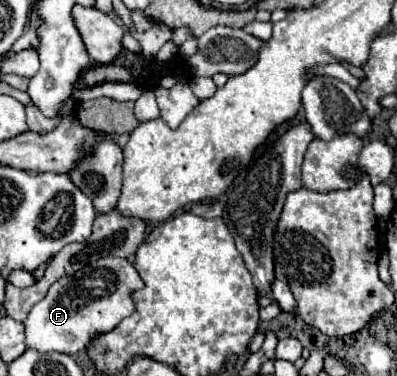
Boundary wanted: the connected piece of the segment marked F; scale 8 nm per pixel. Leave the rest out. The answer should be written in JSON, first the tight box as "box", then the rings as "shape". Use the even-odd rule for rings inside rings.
{"box":[25,257,145,355],"shape":[[[103,257],[95,261],[81,279],[77,279],[77,273],[65,275],[55,281],[49,287],[49,293],[29,311],[25,319],[25,343],[29,349],[35,349],[39,353],[57,351],[75,355],[79,351],[85,351],[97,335],[109,333],[135,311],[131,293],[143,287],[145,281],[139,277],[133,263],[121,257]],[[77,289],[83,295],[79,299],[79,305]]]}

